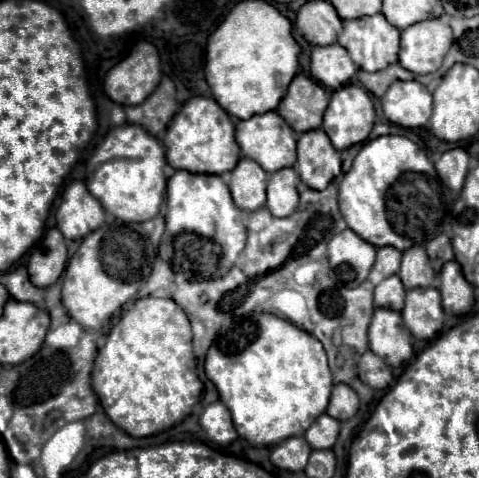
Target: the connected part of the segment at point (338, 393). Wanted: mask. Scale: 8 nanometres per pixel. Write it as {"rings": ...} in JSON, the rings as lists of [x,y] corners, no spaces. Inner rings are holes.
{"rings":[[[337,384],[333,388],[333,394],[331,394],[331,400],[327,406],[327,414],[345,422],[357,414],[357,408],[359,408],[357,392],[347,384]]]}

